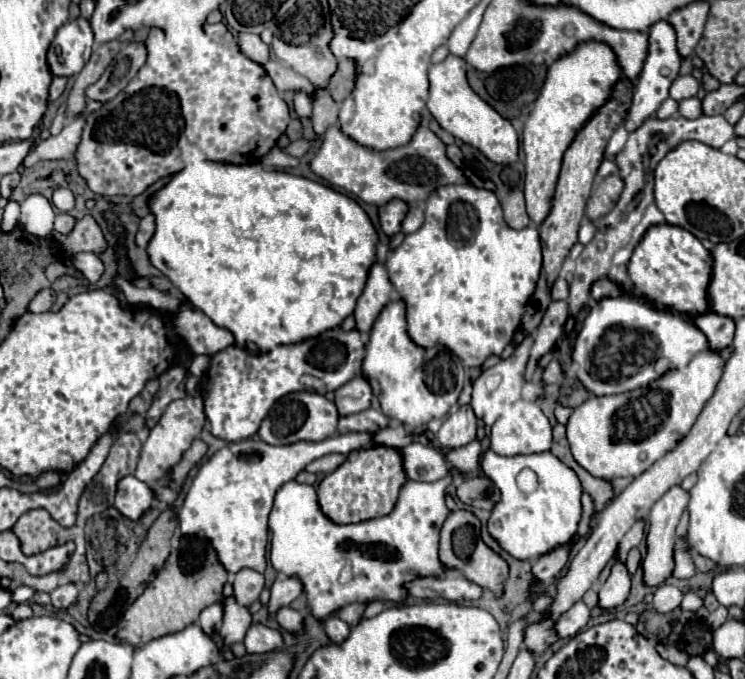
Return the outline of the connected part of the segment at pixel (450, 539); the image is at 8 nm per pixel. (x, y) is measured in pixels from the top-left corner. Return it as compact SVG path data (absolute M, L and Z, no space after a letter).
M464 509L452 511L448 515L448 519L444 521L444 527L440 531L440 557L442 557L442 563L448 569L456 569L458 573L462 573L464 577L468 577L470 581L478 583L480 587L484 587L484 589L494 591L496 595L500 595L502 587L504 587L504 581L508 577L508 563L498 553L494 553L480 539L478 533L480 533L480 519L474 513L464 511Z

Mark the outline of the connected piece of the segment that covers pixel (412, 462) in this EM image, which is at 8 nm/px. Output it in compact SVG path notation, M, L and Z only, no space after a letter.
M412 443L400 449L404 471L414 481L438 481L448 473L444 457L430 445Z

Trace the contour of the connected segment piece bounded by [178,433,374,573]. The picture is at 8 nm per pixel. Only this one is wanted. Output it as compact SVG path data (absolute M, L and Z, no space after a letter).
M346 433L324 439L320 443L300 441L292 445L268 445L260 439L244 439L224 445L198 471L182 509L178 511L180 529L186 535L198 535L214 541L218 559L228 573L244 567L264 573L266 543L268 543L268 515L280 485L294 479L306 465L328 453L348 455L354 449L370 447L372 433Z

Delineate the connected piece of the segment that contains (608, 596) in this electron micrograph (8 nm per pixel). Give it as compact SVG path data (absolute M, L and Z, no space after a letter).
M614 563L610 577L606 579L606 583L602 585L598 597L600 597L600 607L604 609L612 609L618 607L626 601L630 593L630 573L626 569L624 563Z

